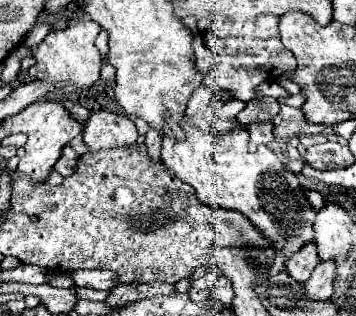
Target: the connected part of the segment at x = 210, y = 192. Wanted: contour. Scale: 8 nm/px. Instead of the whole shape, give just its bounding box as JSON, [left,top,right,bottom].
[162,116,314,256]

